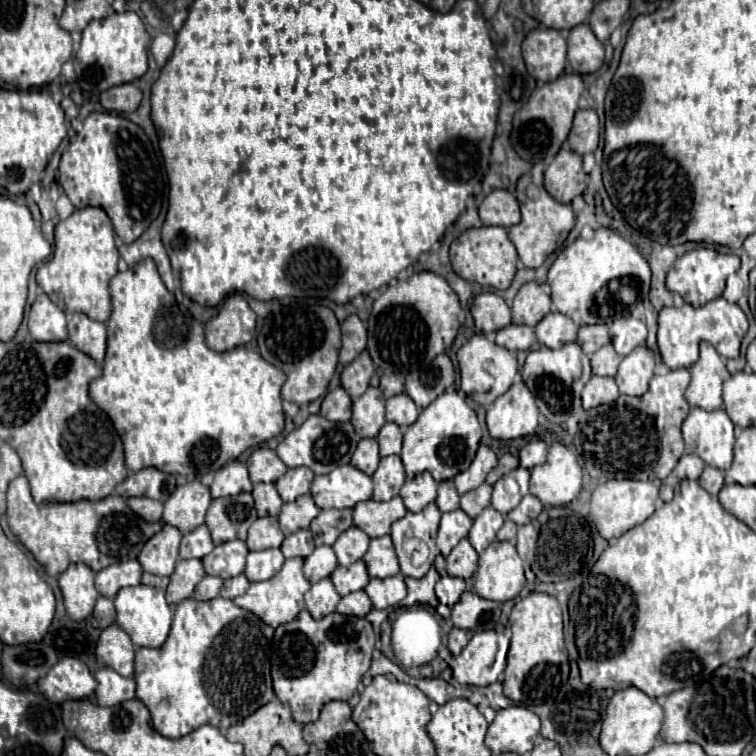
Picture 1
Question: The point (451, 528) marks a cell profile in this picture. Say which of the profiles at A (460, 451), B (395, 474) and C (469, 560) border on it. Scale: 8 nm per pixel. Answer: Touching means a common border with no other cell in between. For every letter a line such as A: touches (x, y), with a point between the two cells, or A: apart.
A: apart
B: apart
C: touches (456, 545)

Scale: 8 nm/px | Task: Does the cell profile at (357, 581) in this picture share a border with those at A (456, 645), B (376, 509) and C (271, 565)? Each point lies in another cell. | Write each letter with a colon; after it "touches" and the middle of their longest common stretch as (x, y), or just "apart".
A: apart
B: apart
C: apart

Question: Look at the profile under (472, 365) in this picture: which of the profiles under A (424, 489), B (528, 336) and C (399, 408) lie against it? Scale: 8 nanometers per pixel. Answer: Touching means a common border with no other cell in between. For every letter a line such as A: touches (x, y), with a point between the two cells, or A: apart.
A: apart
B: touches (502, 345)
C: apart

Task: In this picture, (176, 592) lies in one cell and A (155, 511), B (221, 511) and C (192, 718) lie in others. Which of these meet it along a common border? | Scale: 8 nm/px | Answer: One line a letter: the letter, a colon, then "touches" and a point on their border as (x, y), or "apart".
A: apart
B: apart
C: touches (183, 600)

